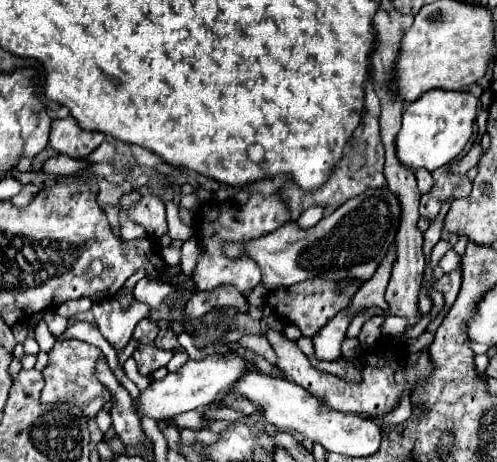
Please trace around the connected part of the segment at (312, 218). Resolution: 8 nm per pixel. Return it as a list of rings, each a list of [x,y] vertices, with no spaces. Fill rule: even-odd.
[[[311,206],[299,216],[297,224],[303,224],[303,228],[311,228],[311,224],[317,224],[321,218],[323,218],[323,208],[321,206]]]

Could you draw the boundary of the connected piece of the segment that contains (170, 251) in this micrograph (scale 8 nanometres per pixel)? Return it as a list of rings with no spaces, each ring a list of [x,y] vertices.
[[[168,246],[162,248],[160,254],[167,265],[174,266],[180,263],[181,248],[174,248],[172,246]]]

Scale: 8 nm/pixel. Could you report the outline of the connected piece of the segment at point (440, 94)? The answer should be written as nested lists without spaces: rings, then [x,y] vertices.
[[[435,88],[419,100],[405,106],[403,126],[397,134],[397,156],[409,168],[427,168],[429,172],[451,164],[473,134],[479,100],[471,92],[451,92]]]

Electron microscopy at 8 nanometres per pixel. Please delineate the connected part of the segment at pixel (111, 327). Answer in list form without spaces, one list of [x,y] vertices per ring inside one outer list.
[[[117,298],[99,300],[91,308],[95,322],[107,342],[111,342],[115,348],[123,348],[133,334],[133,328],[139,320],[147,318],[151,312],[151,306],[139,300],[133,300],[129,308],[123,308]]]

